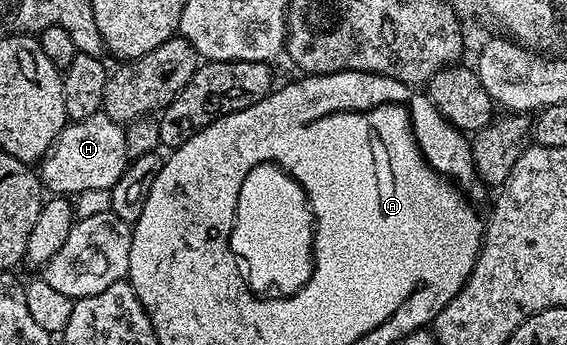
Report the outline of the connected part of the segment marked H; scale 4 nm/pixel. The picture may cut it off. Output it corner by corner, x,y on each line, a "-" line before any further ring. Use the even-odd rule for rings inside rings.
98,112
85,121
65,124
64,130
38,165
40,184
52,195
77,195
98,188
111,190
130,160
126,151
125,126

